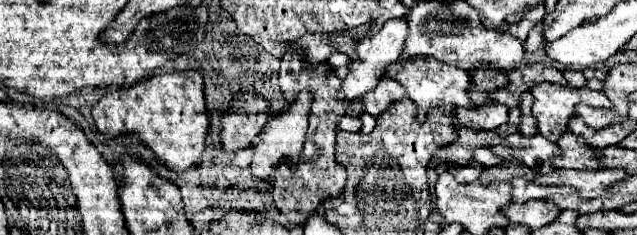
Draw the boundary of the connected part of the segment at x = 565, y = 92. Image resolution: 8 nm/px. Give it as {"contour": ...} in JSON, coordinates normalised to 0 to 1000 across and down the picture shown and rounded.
{"contour":[[[851,349],[835,366],[832,391],[841,417],[838,502],[845,511],[848,570],[863,604],[876,604],[892,562],[892,519],[904,485],[907,443],[932,460],[961,460],[961,434],[951,417],[948,391],[932,391],[923,374],[901,383]]]}

